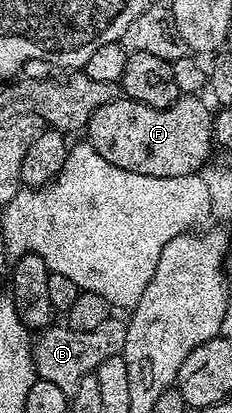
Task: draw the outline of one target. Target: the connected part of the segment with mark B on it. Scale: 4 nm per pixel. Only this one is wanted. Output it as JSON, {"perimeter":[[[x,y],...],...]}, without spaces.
{"perimeter":[[[119,316],[105,320],[105,324],[101,324],[101,328],[93,328],[93,332],[77,332],[70,330],[66,324],[52,324],[33,342],[36,375],[49,380],[49,384],[57,384],[57,388],[68,396],[75,394],[85,376],[94,374],[98,366],[109,360],[109,356],[123,353],[126,331],[127,323]]]}

